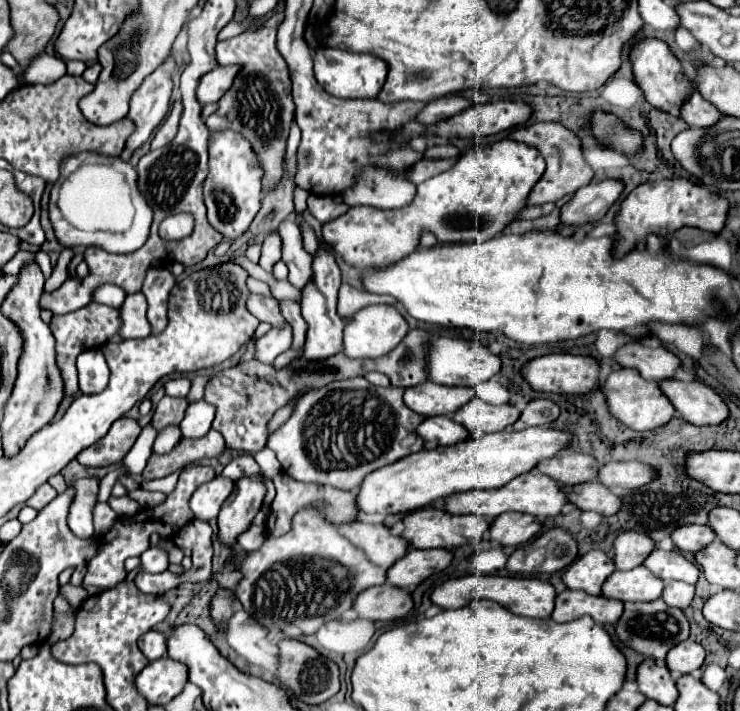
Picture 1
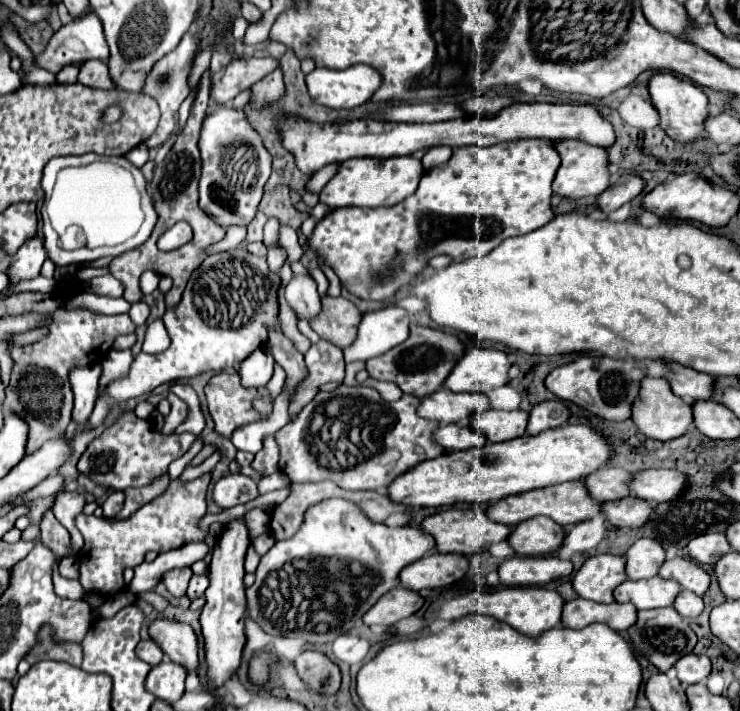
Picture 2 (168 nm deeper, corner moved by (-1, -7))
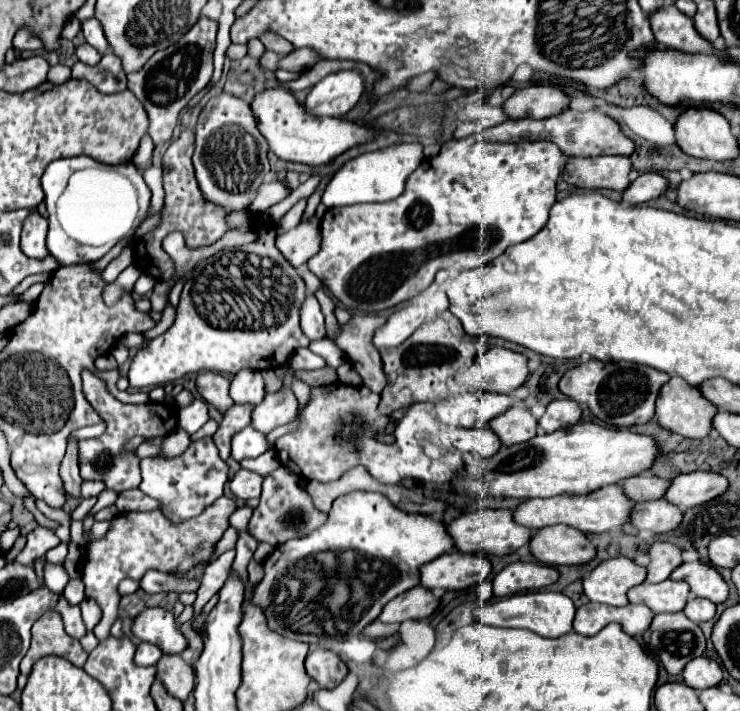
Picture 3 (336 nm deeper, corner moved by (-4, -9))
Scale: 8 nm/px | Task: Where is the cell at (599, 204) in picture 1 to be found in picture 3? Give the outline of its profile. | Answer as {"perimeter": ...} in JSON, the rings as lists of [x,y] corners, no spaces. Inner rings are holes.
{"perimeter":[[[647,172],[641,174],[635,182],[631,182],[631,186],[625,190],[623,194],[623,204],[625,206],[635,206],[635,204],[643,204],[649,202],[653,198],[659,198],[665,194],[665,190],[669,188],[669,180],[657,172]]]}

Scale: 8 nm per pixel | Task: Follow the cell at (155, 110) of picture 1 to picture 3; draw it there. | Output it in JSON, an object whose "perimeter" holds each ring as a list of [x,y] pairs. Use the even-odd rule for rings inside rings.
{"perimeter":[[[201,16],[197,24],[185,36],[179,38],[177,44],[171,44],[169,48],[155,52],[147,60],[145,68],[141,68],[141,72],[133,72],[127,76],[129,78],[127,88],[139,98],[139,102],[147,110],[149,134],[155,144],[171,140],[181,110],[199,90],[203,90],[209,84],[213,76],[215,36],[217,36],[217,22]]]}

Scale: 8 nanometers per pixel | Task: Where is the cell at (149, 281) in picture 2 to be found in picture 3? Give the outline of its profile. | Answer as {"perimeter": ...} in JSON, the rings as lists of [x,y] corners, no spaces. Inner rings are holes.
{"perimeter":[[[141,274],[139,276],[139,280],[135,282],[135,286],[133,286],[133,290],[137,292],[137,294],[149,294],[151,292],[151,288],[155,286],[155,278],[153,276],[149,276],[149,274]]]}

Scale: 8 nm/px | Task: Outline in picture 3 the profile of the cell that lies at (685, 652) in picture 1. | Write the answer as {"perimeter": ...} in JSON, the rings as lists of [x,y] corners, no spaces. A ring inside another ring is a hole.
{"perimeter":[[[699,656],[685,666],[683,678],[685,678],[685,684],[695,690],[713,688],[713,686],[719,686],[719,682],[723,680],[723,670],[715,660]]]}

